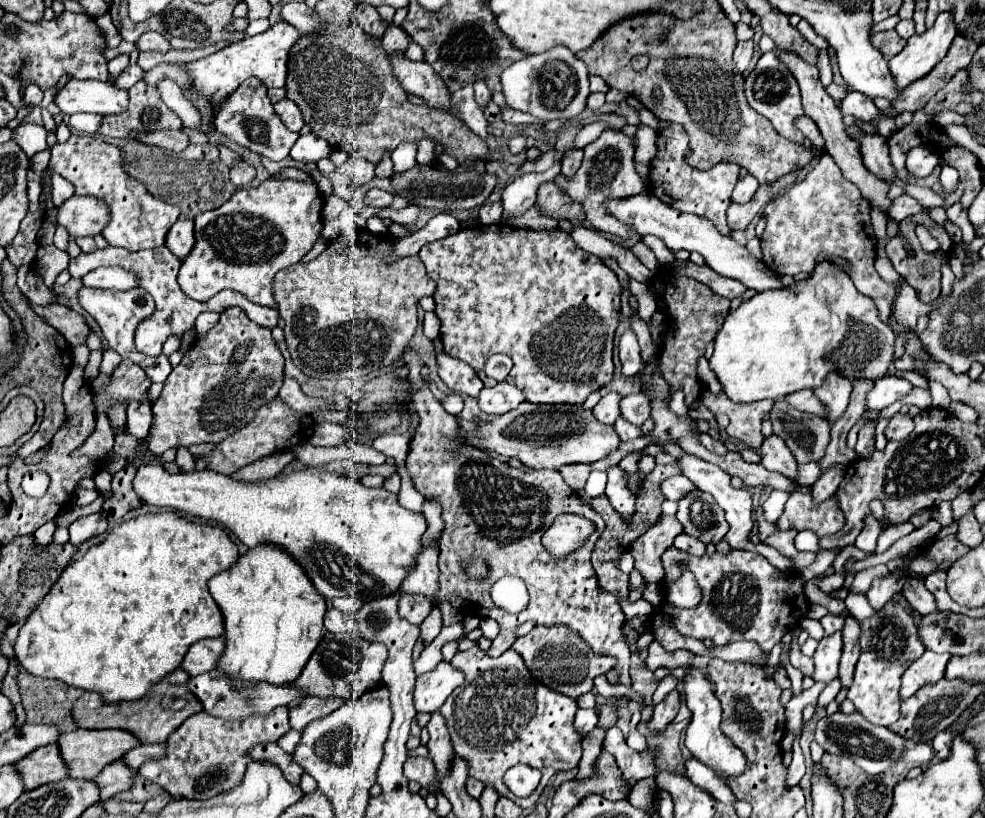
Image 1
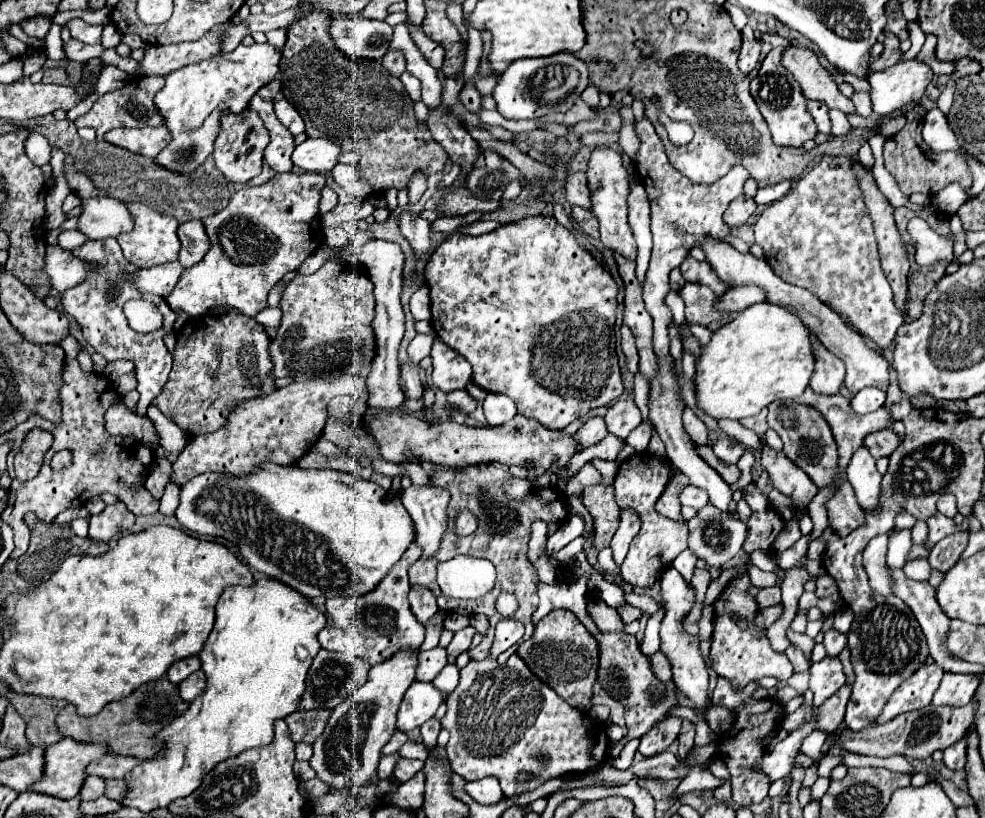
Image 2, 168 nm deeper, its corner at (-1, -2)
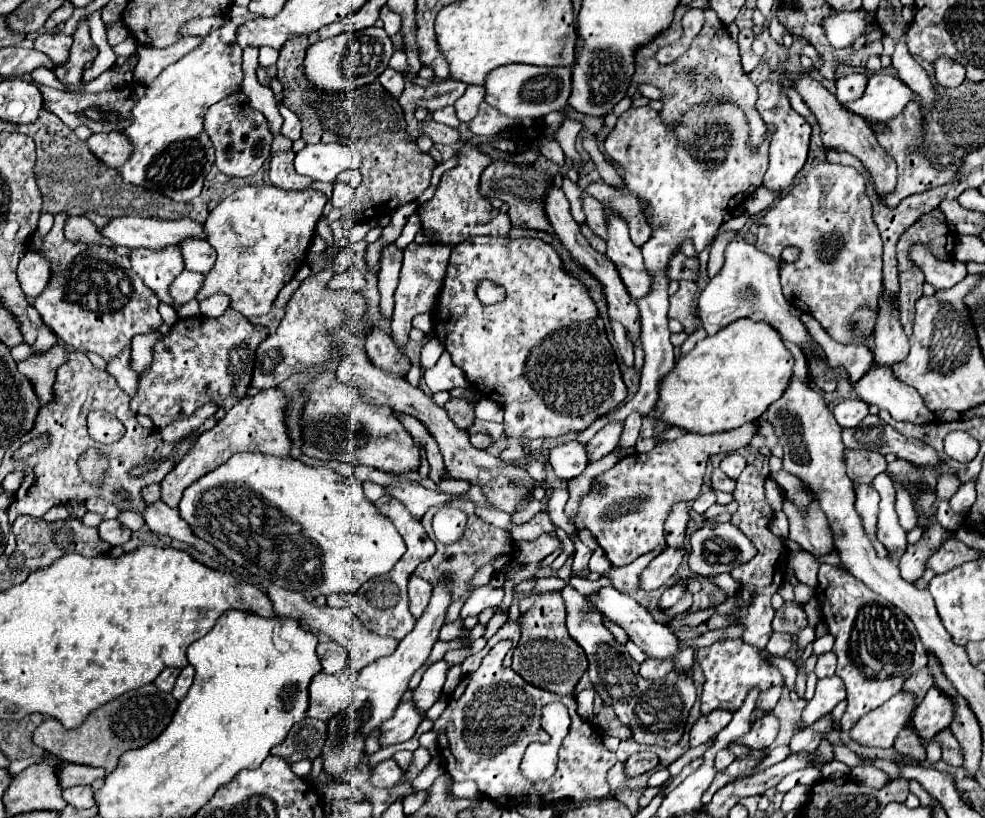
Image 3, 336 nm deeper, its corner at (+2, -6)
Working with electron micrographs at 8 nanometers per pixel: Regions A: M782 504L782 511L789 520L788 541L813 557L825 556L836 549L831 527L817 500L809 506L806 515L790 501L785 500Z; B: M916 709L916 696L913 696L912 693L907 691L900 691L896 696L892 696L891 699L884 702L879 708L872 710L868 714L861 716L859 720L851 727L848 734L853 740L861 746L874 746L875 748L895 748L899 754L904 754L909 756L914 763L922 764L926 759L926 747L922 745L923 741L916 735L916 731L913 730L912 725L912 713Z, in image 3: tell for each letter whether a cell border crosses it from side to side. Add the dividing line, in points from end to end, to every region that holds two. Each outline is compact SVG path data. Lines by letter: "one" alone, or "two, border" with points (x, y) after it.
A: one
B: two, border (911, 721), (897, 734), (892, 742), (893, 745)

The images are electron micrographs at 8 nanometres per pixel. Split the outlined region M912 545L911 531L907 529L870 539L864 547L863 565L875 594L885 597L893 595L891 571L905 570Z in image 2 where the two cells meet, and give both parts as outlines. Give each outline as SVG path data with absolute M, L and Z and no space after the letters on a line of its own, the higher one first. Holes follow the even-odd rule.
M904 529L889 535L887 544L887 566L891 571L896 569L905 570L906 559L912 548L911 531Z
M889 533L871 538L863 551L863 565L869 585L879 596L893 595L893 576L887 566L887 544Z

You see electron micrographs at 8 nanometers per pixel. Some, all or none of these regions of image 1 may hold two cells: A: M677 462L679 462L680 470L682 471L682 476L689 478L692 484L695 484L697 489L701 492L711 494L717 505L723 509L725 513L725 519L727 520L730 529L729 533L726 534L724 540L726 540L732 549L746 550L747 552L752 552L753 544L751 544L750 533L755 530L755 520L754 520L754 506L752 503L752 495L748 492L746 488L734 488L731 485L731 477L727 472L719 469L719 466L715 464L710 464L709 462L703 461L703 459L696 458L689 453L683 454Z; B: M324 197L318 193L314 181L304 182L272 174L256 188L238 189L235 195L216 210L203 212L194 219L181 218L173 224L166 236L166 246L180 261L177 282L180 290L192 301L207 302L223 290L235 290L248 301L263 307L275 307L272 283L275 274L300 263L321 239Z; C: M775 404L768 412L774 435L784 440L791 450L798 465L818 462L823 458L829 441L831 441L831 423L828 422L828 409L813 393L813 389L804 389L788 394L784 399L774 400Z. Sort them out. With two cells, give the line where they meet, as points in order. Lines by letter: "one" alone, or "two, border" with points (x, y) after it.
A: one
B: two, border (194, 219), (193, 232), (195, 243), (181, 262)
C: two, border (783, 399), (807, 414), (814, 414), (827, 420)

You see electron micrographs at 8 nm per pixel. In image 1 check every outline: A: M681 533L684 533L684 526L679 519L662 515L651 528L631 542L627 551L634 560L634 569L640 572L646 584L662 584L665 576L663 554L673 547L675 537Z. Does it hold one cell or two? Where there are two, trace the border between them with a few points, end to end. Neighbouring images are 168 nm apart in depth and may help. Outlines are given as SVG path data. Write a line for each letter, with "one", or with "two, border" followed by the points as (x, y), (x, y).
A: one

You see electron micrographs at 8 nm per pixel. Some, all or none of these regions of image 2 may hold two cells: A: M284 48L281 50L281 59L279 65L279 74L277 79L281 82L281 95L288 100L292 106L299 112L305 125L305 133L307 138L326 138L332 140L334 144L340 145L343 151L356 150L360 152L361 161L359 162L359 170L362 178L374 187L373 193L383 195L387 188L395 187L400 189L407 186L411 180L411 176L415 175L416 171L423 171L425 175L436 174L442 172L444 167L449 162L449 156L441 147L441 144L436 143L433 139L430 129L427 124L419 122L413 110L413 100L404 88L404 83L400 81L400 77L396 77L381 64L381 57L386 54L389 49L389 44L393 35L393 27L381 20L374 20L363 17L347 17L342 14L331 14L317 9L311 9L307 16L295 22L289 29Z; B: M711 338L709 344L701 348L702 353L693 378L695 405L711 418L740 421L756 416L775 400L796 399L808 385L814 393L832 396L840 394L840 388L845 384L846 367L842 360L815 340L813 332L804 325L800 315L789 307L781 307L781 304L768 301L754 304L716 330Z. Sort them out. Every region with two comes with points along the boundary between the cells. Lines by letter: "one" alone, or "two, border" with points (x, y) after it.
A: two, border (334, 14), (328, 28), (332, 43), (351, 59), (373, 58), (380, 61)
B: two, border (814, 339), (815, 364), (809, 384)

